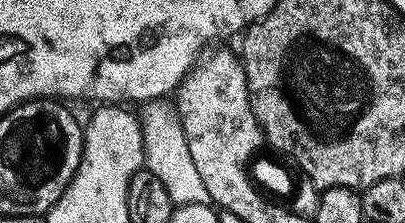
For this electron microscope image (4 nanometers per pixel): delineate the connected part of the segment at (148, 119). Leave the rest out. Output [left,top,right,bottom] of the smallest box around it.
[141,101,211,207]

